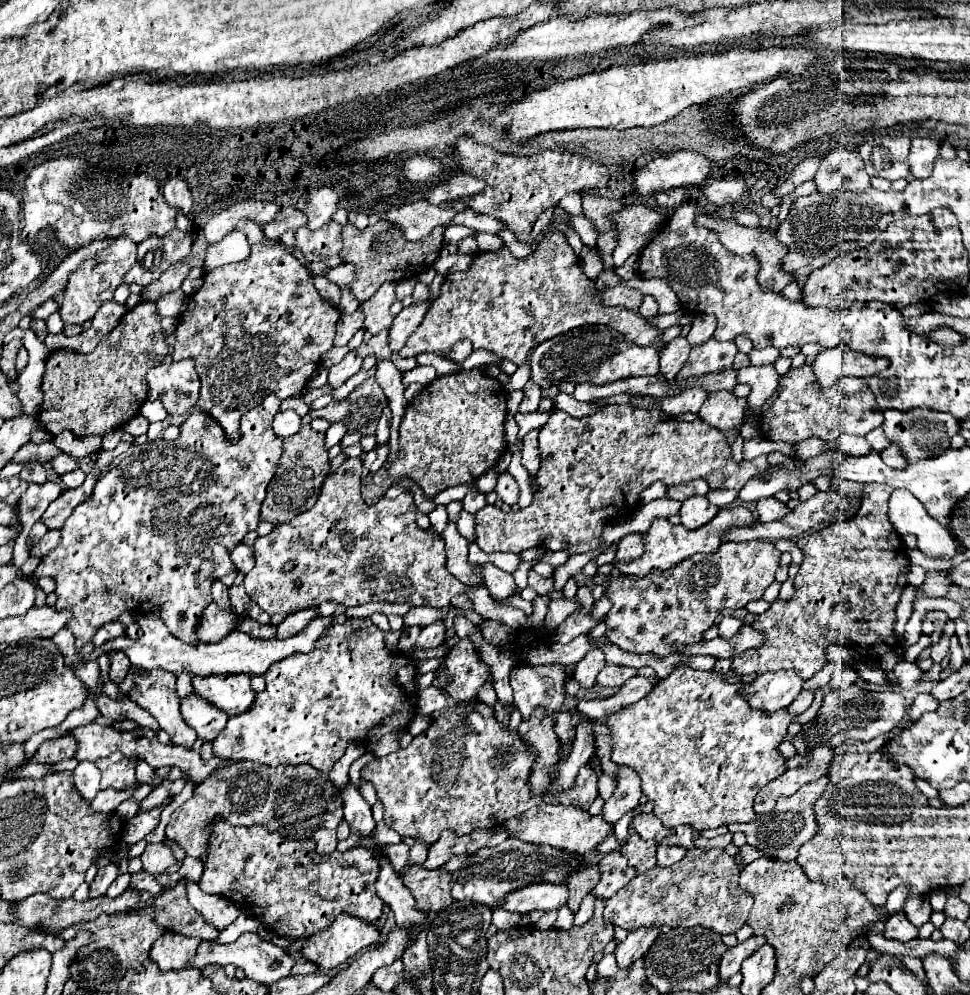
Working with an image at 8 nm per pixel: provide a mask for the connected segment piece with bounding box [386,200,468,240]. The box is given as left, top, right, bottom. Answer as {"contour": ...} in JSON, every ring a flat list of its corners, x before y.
{"contour":[[418,200,400,208,390,208,386,218,404,230,406,240,422,240,436,226,448,226,452,218,464,210,468,210,468,204,462,200,452,206,434,206,426,200]]}

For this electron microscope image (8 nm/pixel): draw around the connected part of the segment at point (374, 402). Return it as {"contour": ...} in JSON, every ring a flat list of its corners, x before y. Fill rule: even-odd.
{"contour":[[374,378,356,386,348,398,334,400,320,410,310,410,312,418,326,418,330,424,344,424,346,430,352,434,374,434,380,412,384,408,384,392]]}

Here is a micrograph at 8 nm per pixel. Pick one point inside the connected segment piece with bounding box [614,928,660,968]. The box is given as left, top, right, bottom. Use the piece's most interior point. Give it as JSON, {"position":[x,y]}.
{"position":[639,940]}

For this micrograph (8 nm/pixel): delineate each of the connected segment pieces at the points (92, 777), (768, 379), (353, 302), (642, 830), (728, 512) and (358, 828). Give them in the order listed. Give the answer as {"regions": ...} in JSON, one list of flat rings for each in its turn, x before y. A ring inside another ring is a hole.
{"regions":[[[80,762,74,768,74,782,76,782,78,792,86,800,92,800,96,796,96,792,100,790,100,772,98,772,98,766,94,762]],[[764,364,764,366,746,366,736,370,736,380,738,384,748,384,751,391,747,398,747,404,758,410,774,394,778,388,780,374,774,370,774,364],[753,405,759,405,754,408]],[[342,290,342,298,340,298,340,304,338,304,338,310,342,314,354,314,356,308,358,308,358,298,350,290]],[[640,814,632,818,632,828,644,838,644,840,656,840,662,842,662,838,666,838,670,834,670,830,666,826,662,826,662,822,654,816,654,814]],[[746,506,722,508,708,524,704,524,702,528,696,528,696,530,688,530,682,524,676,526,676,524,670,524,668,520,660,518,660,520,654,520,654,524,650,526,650,532,644,534,644,546,646,546,644,556,640,560,630,562,630,564,616,564,616,568,622,574,630,574,630,576,636,576,636,578,646,576,654,568,668,570,668,568,680,564,682,560,686,560,686,558,690,558,698,552,704,552,704,554,716,552,722,546,722,534,724,532,728,532,730,528,742,528,742,526,750,526,750,524,754,524,754,516]],[[348,782,342,790,340,790,342,802,344,802,344,820,350,824,352,832,358,832,362,836,370,836,374,832,374,818,372,818,372,810,370,804,360,796,358,788]]]}

